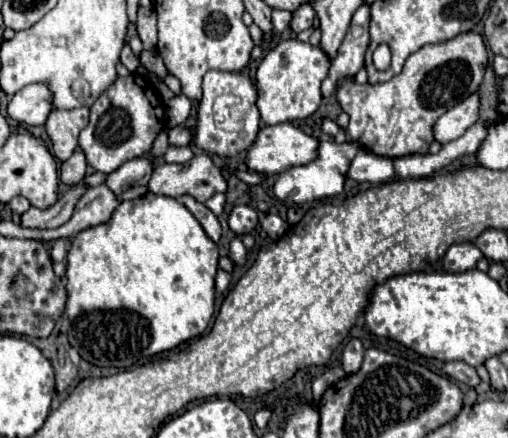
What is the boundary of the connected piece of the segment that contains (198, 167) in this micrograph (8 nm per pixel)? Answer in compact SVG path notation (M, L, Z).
M198 154L186 164L158 164L152 170L148 190L178 198L182 194L206 202L216 192L226 192L226 180L208 154Z

